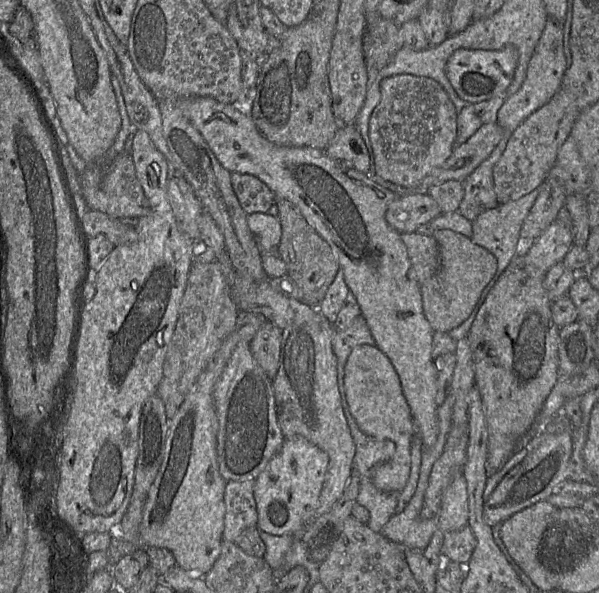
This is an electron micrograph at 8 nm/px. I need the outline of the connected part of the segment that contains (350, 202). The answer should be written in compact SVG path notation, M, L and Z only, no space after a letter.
M191 97L183 101L183 113L190 120L193 126L201 133L201 135L209 145L210 149L214 153L219 163L226 170L228 170L230 173L238 172L243 174L244 173L251 174L259 178L270 188L270 190L274 193L275 197L290 201L298 209L301 215L305 218L307 223L329 244L329 246L331 247L332 251L334 252L338 260L339 269L342 269L343 271L345 283L349 288L349 291L356 298L356 301L360 308L360 314L366 320L366 323L375 340L375 345L389 358L394 369L397 372L397 375L401 383L403 395L410 408L413 424L415 427L415 433L421 439L423 448L433 446L438 435L437 410L439 407L436 402L437 386L436 386L436 377L435 377L435 368L434 368L435 362L433 362L431 356L433 330L423 312L420 286L413 278L410 277L411 263L408 257L407 249L401 240L400 234L396 230L394 230L386 221L385 214L389 204L401 197L414 195L414 194L427 194L430 188L439 185L447 180L461 180L461 181L465 180L484 160L486 160L490 156L490 154L492 153L492 151L494 150L494 148L496 147L496 145L499 143L499 141L502 139L504 135L503 129L498 125L497 122L483 124L479 128L479 130L466 141L466 143L463 143L461 145L456 145L450 157L443 164L436 167L428 175L426 175L418 186L414 188L407 188L409 189L409 194L402 195L395 193L375 183L373 180L371 180L371 178L368 177L367 174L359 172L354 168L345 165L343 162L336 161L330 158L326 154L325 150L313 148L313 147L307 147L307 146L303 146L303 147L280 146L275 143L272 143L259 131L255 122L250 116L247 108L243 106L221 103L211 97Z

